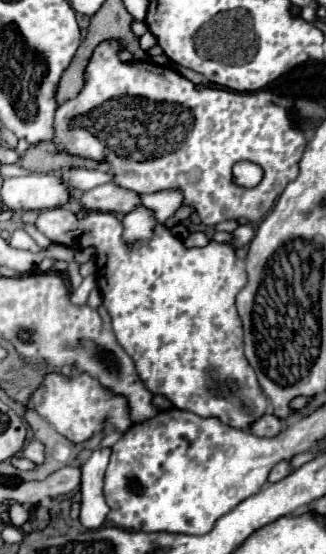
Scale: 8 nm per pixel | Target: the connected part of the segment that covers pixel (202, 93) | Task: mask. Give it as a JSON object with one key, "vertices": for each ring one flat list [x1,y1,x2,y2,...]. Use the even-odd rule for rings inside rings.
{"vertices":[[106,40,106,42,98,44,98,48,90,56,90,62,88,62,88,66,84,70,84,88,80,90,80,94,76,98,72,98,70,102,64,102,56,110,56,120,54,120,54,130,56,130,54,142,56,142,56,146,60,150,68,152,68,154,76,154,76,156,86,156,86,158,92,158,92,160,108,162,110,172,116,176,114,182,124,186,124,188,130,188,130,190,134,190,138,194,158,192,158,190,164,190,164,188,182,188,184,202,192,204,198,210,198,216,200,216,202,224,218,224,218,222,224,222,224,220,238,220,238,218,246,218,250,222,258,222,260,218,264,218,272,210,272,206,278,200,278,196,282,194,282,190,298,176,298,164,300,164,300,158,302,158,304,148,306,148,304,134,300,130,290,128,290,120,286,116,286,110,276,106,276,104,272,104,272,94,268,90,240,94,240,92,222,90,222,88,198,88,190,80,180,76,174,68,156,66,154,62,122,62,120,56,118,56,122,50,124,50,124,46,118,40],[238,160,252,160,252,162,258,162,264,168,264,180,254,190,242,190,242,188,232,184,230,170,232,170,232,164,238,162]]}

